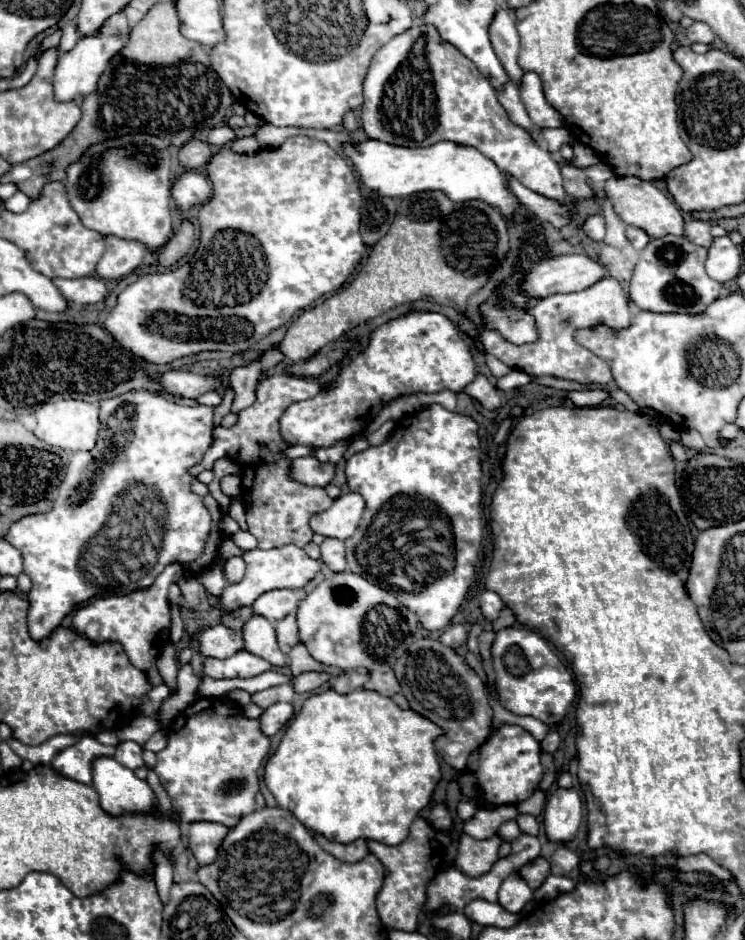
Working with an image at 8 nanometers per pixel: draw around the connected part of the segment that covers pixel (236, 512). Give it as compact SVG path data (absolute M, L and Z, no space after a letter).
M235 498L235 500L229 504L227 514L229 514L243 530L247 530L247 524L245 524L245 506L243 506L243 502L241 502L239 498Z

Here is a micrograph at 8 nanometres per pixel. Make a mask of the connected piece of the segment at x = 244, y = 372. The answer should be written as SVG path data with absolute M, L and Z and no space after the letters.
M255 360L251 366L235 368L231 372L229 386L235 392L235 400L231 406L231 412L241 412L243 408L251 406L255 402L255 386L259 380L259 360Z

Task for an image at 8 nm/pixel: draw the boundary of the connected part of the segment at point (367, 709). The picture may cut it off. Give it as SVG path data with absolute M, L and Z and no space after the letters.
M327 690L313 694L287 726L275 754L265 762L265 786L275 796L279 808L293 812L311 834L323 834L327 840L341 844L365 838L397 846L407 838L415 816L431 802L431 794L441 778L433 746L439 734L443 730L431 720L413 710L401 710L391 698L373 690L353 690L349 694Z

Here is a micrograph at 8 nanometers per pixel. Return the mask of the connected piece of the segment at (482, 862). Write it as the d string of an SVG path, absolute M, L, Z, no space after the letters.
M461 834L455 868L473 878L487 874L491 870L491 866L495 864L495 860L499 858L499 854L497 854L499 846L501 846L499 836L487 838L487 840L475 840L467 834Z

